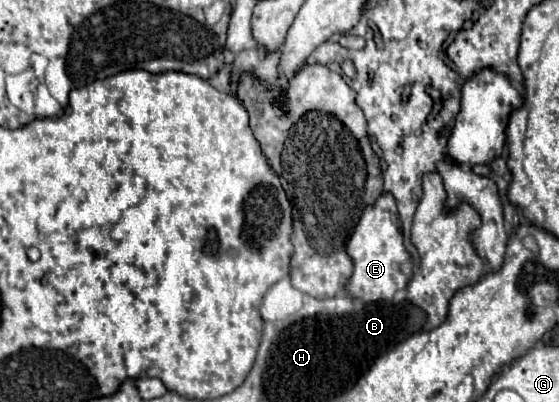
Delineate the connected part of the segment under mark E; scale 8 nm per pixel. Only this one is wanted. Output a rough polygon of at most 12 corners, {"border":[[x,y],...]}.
{"border":[[396,201],[364,209],[346,249],[348,295],[388,301],[414,261]]}

